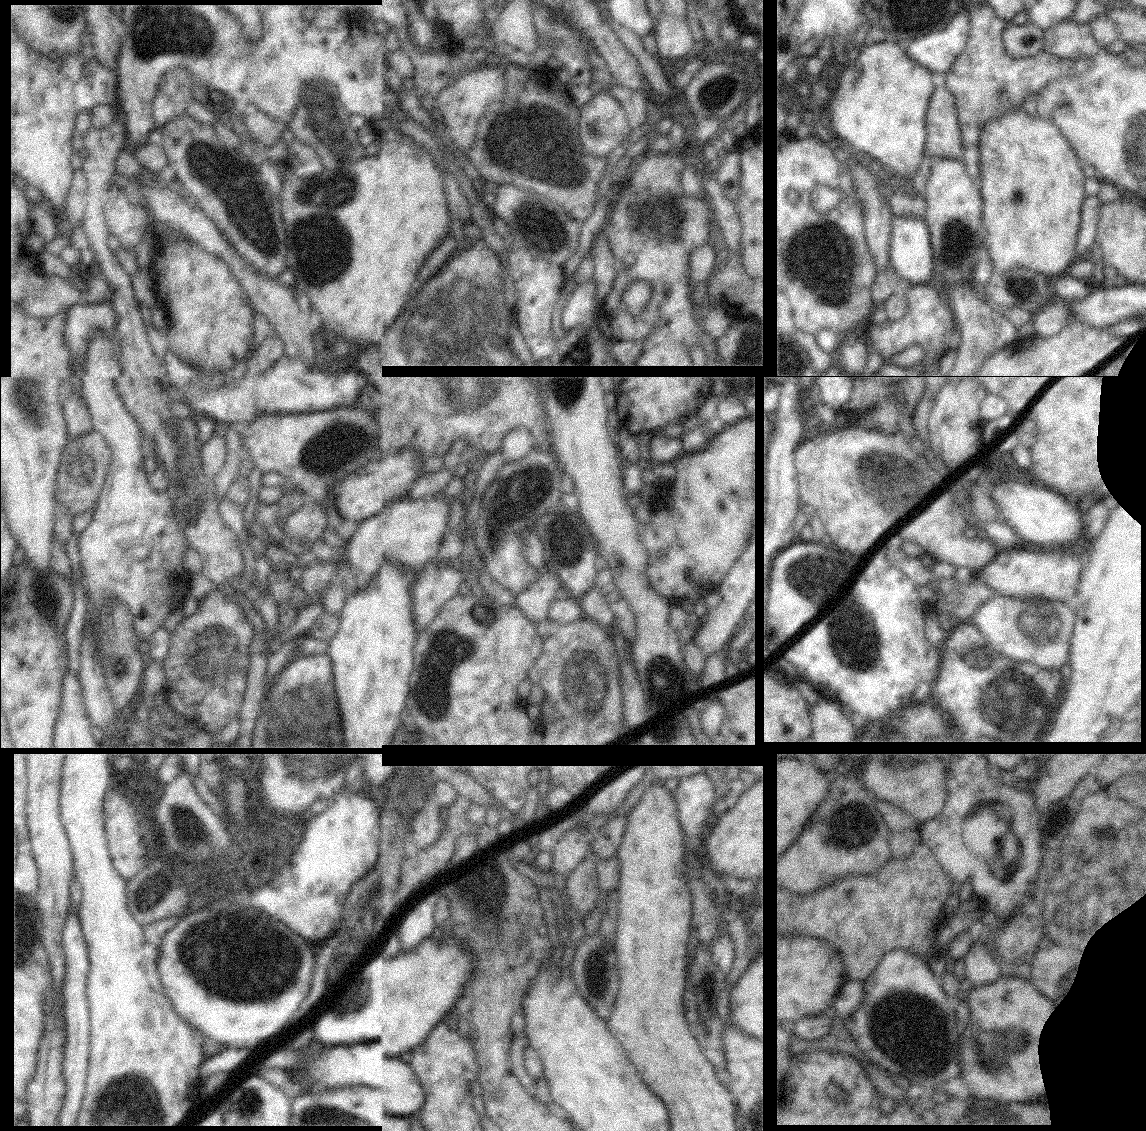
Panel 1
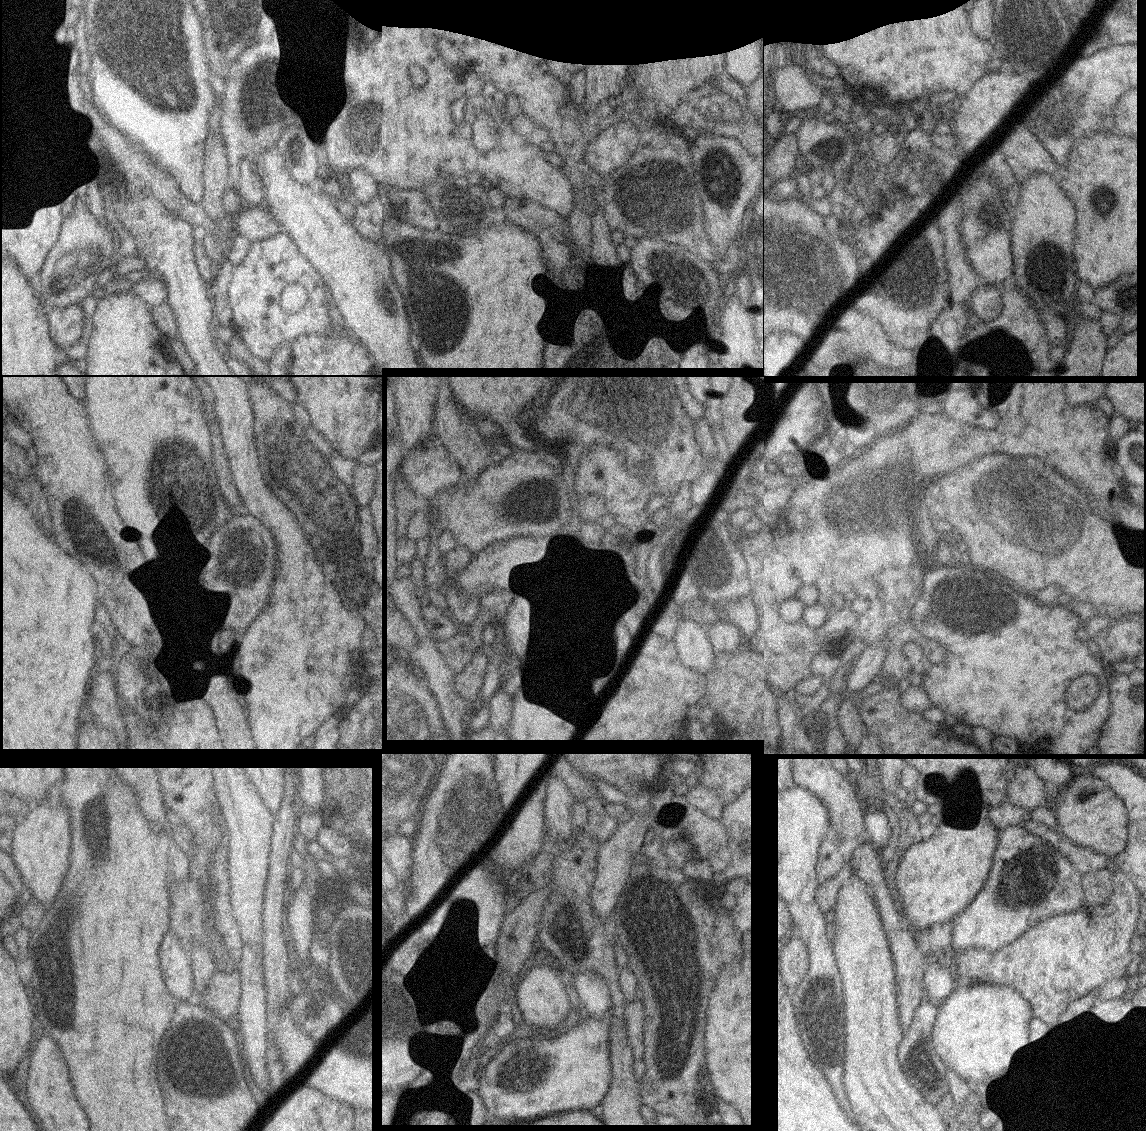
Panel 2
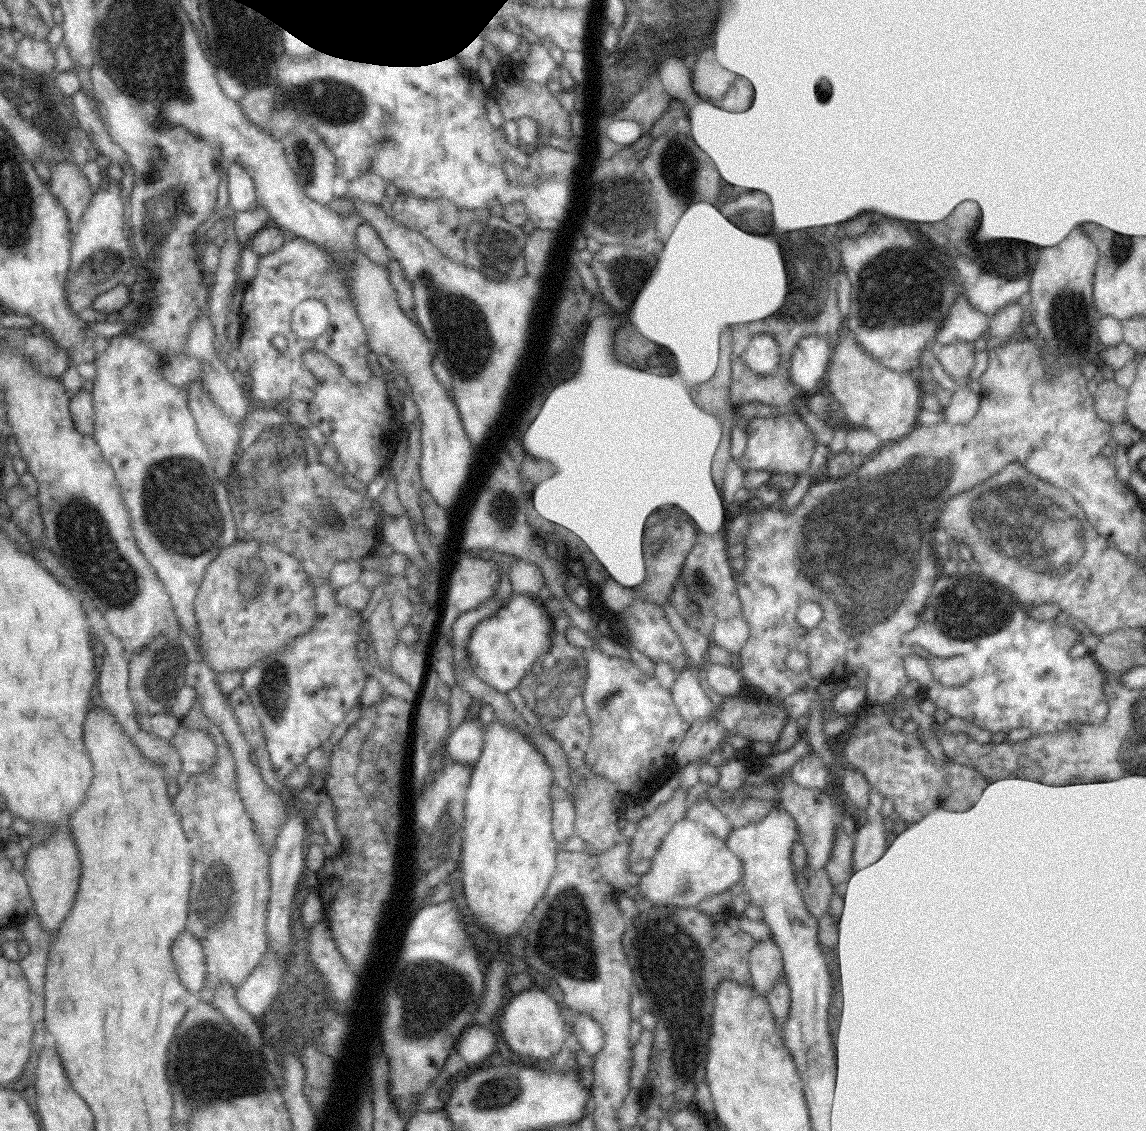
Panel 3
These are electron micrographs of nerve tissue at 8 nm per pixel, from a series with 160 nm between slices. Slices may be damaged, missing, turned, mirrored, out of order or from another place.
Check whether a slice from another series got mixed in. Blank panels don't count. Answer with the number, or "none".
none

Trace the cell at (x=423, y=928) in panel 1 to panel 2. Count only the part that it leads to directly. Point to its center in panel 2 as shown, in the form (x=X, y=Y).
(x=593, y=990)

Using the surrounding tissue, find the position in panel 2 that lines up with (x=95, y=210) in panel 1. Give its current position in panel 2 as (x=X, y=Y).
(x=222, y=296)

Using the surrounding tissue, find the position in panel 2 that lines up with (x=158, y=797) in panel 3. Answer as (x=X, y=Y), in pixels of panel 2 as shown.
(x=138, y=794)

